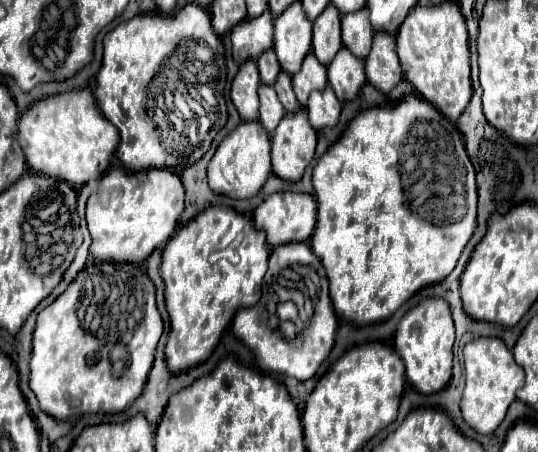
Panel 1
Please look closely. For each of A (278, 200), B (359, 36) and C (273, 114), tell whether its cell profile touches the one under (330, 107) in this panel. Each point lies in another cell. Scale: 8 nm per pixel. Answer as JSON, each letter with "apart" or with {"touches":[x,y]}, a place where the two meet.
{"A":"apart","B":"apart","C":"apart"}

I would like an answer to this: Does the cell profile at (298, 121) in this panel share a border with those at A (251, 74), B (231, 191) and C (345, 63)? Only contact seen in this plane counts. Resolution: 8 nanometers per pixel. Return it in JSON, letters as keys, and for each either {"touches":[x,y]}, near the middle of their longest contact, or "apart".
{"A":"apart","B":{"touches":[269,154]},"C":"apart"}

